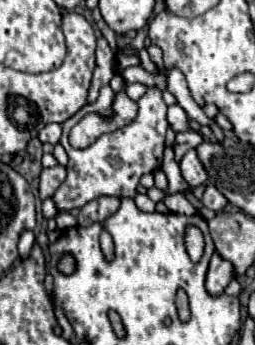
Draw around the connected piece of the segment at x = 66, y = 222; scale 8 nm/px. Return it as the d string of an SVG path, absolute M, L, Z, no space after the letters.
M149 87L147 93L139 99L139 113L137 113L135 121L131 121L123 129L101 135L93 145L89 145L85 149L71 147L69 145L71 127L77 125L87 113L93 113L93 111L97 111L97 101L87 103L83 109L79 109L79 113L75 113L73 117L69 117L63 123L61 145L65 147L65 151L69 155L67 179L63 181L63 185L53 195L53 201L55 201L55 205L60 211L55 217L57 228L60 231L65 231L77 225L77 219L67 211L81 209L85 203L89 203L89 201L93 201L101 195L119 197L119 199L121 197L135 197L141 177L145 173L153 173L155 169L159 169L159 163L163 159L165 131L167 131L169 123L167 123L167 105L161 99L161 89L159 87Z

